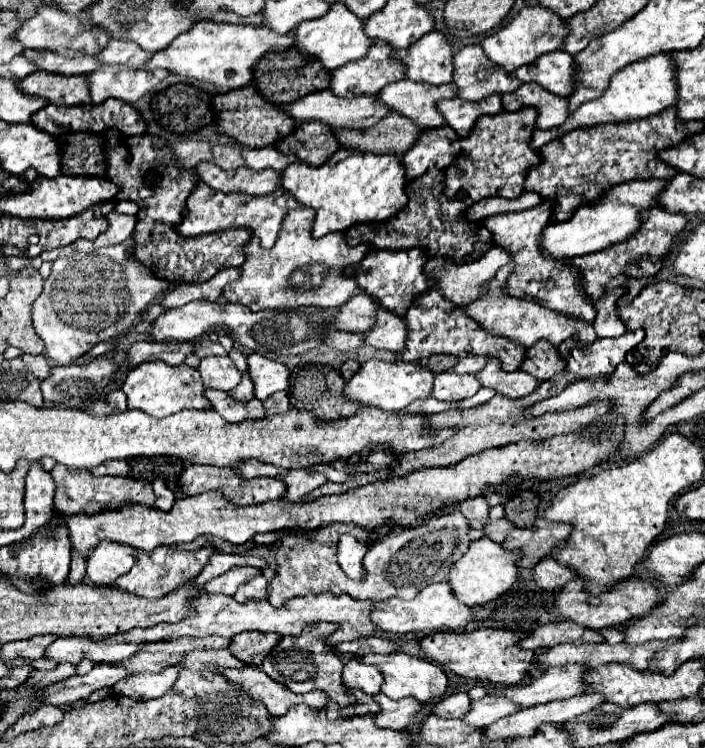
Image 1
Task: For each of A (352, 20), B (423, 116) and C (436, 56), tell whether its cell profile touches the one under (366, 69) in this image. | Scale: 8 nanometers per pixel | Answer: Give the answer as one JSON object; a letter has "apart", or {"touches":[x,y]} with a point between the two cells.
{"A":{"touches":[357,59]},"B":{"touches":[391,83]},"C":{"touches":[400,60]}}

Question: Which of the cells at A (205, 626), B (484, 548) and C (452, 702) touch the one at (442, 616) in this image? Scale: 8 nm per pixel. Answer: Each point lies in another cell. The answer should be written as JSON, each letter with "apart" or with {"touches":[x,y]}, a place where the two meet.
{"A":{"touches":[371,617]},"B":{"touches":[457,598]},"C":"apart"}

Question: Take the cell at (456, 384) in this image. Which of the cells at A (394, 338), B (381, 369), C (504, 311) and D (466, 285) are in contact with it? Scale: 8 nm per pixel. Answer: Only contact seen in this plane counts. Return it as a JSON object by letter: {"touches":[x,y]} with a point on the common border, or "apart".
{"A":"apart","B":{"touches":[432,384]},"C":"apart","D":"apart"}

